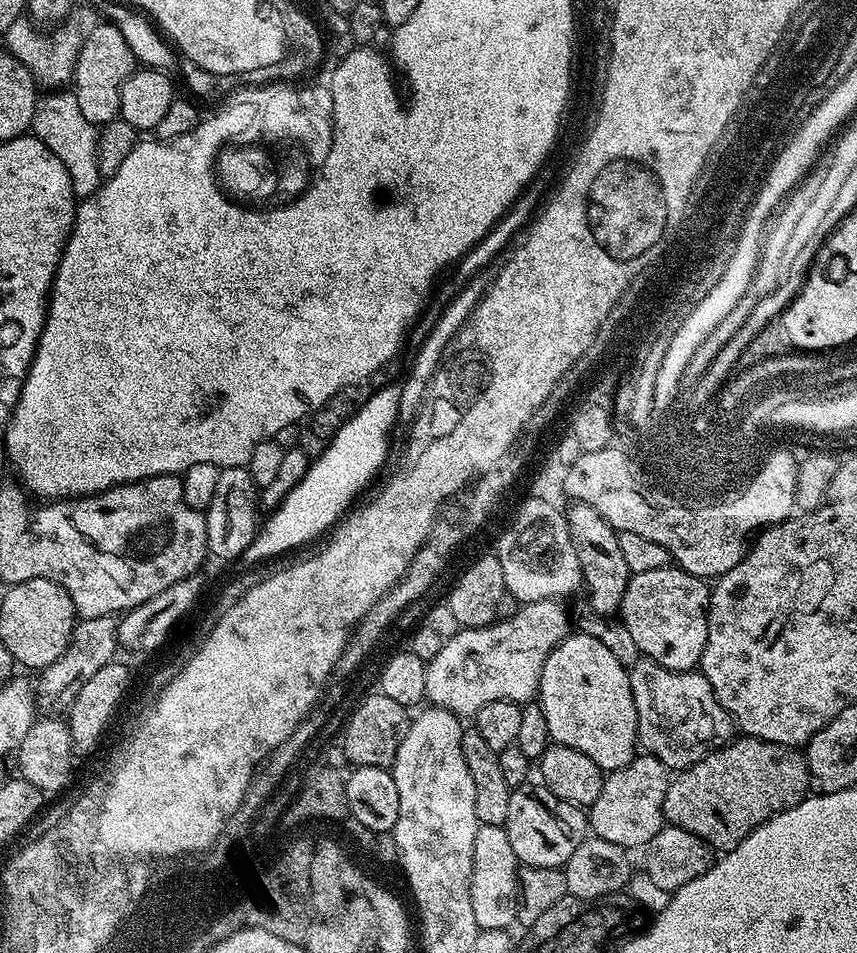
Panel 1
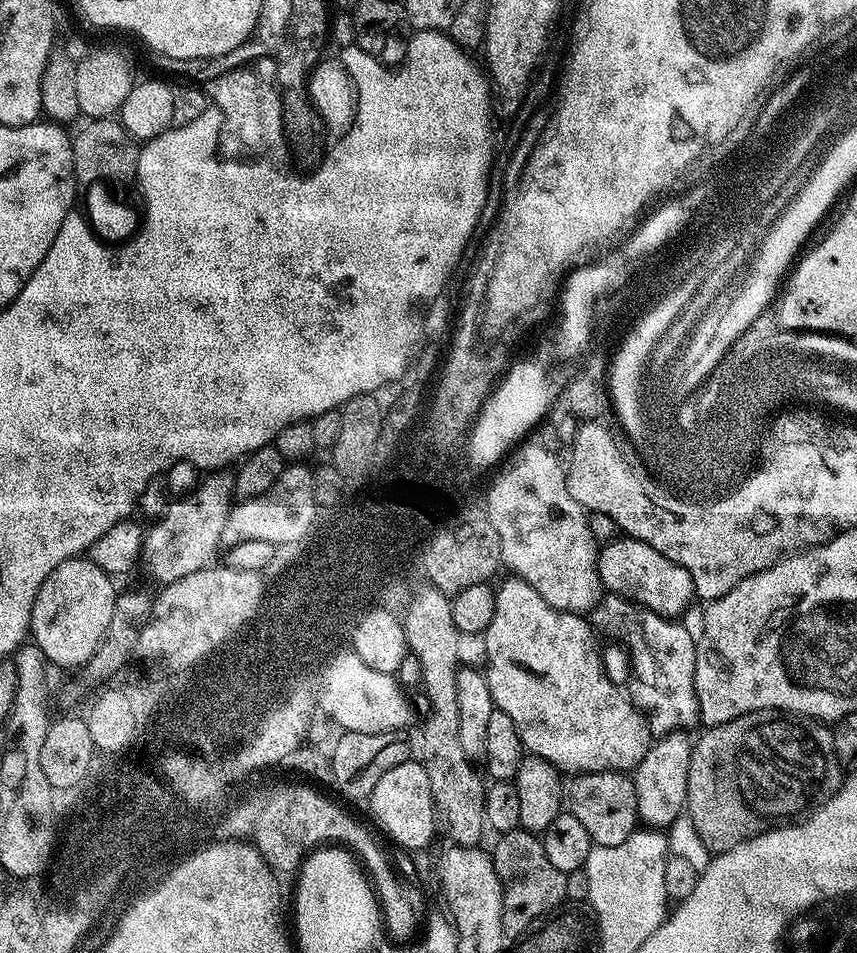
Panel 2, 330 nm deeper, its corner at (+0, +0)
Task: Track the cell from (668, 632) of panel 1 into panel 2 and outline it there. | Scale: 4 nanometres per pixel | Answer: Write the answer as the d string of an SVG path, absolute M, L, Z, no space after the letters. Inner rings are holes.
M615 538L599 549L596 561L601 585L613 596L625 596L641 608L649 608L654 614L680 618L694 604L696 587L690 574L678 562L670 562L654 546L631 538Z

